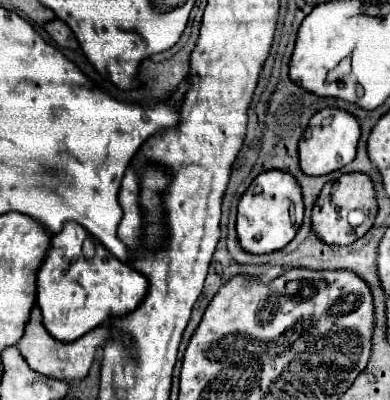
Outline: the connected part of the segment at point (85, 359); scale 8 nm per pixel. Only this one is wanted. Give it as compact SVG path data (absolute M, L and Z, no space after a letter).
M34 306L32 308L32 318L28 322L28 330L24 332L24 338L22 338L22 342L20 342L18 348L20 348L22 356L26 358L28 366L34 372L38 372L42 376L48 376L48 378L56 378L56 380L60 378L60 380L66 380L66 382L70 382L70 380L82 380L82 378L88 376L88 372L90 372L92 364L94 364L96 350L102 348L112 338L112 332L114 332L112 328L98 326L92 332L84 334L82 338L78 338L74 342L60 342L60 340L56 340L56 338L52 338L48 334L48 330L42 324L42 312L40 312L38 306Z

